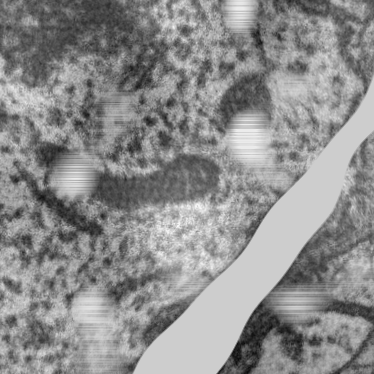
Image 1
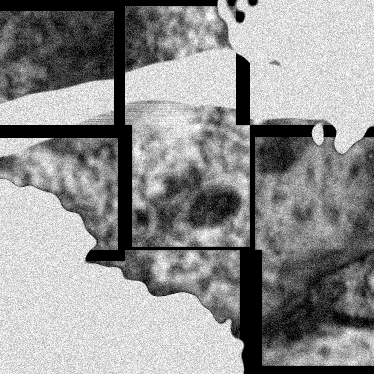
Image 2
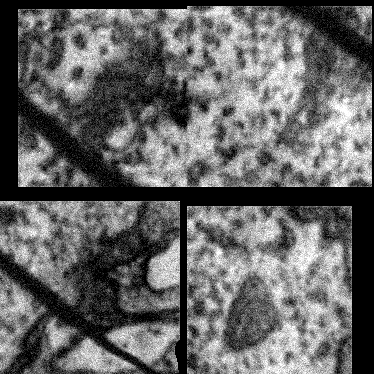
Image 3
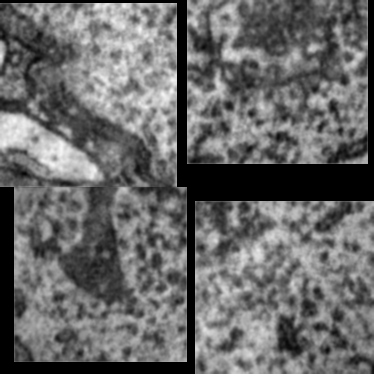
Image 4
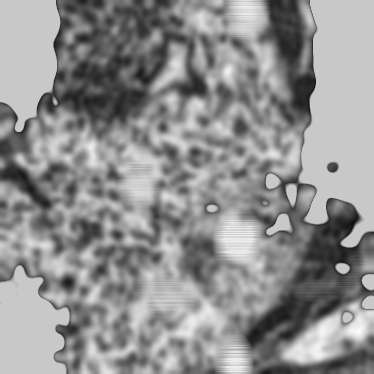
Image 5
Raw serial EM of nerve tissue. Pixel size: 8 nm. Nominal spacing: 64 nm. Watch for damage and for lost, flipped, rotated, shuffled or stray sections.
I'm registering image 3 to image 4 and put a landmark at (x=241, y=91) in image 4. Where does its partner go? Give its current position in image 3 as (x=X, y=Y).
(x=125, y=146)

